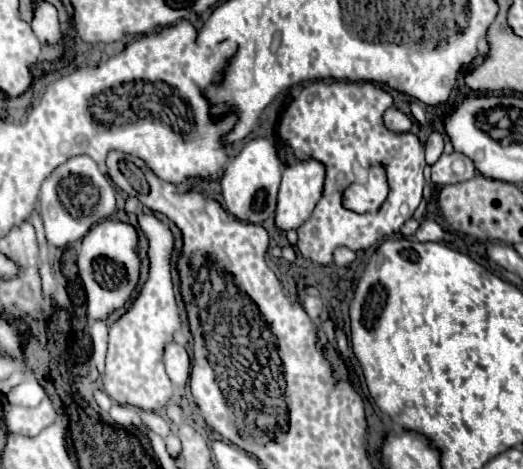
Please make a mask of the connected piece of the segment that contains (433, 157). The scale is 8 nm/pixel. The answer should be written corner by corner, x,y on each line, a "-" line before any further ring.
431,132
425,142
425,160
427,164
437,162
437,158
443,154
443,136
439,132

